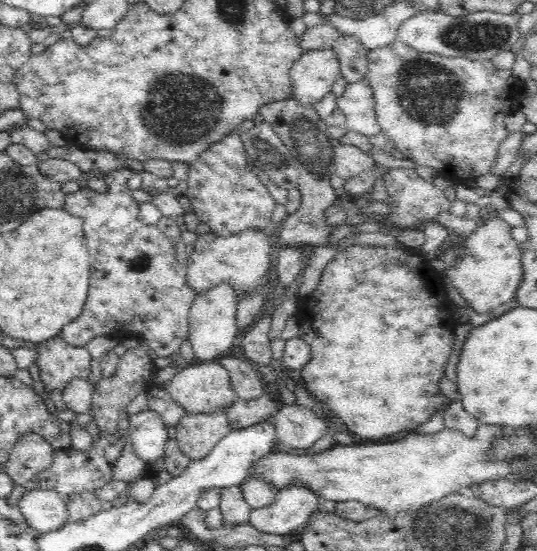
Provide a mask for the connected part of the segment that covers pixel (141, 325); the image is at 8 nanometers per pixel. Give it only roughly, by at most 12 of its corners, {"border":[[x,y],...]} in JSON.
{"border":[[130,168],[75,189],[91,262],[60,336],[188,339],[196,291],[175,243],[139,220]]}

